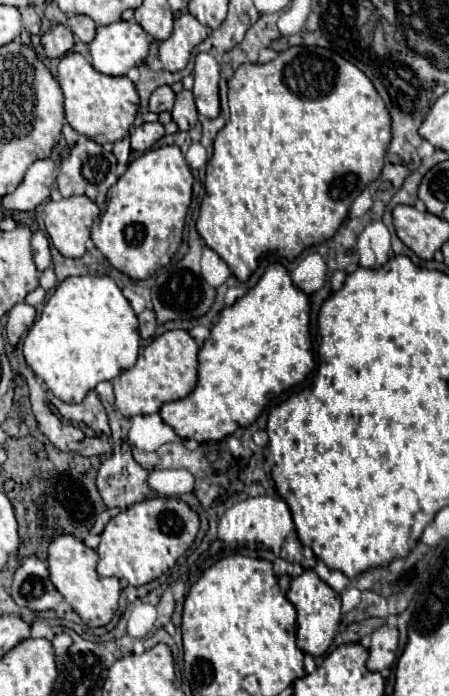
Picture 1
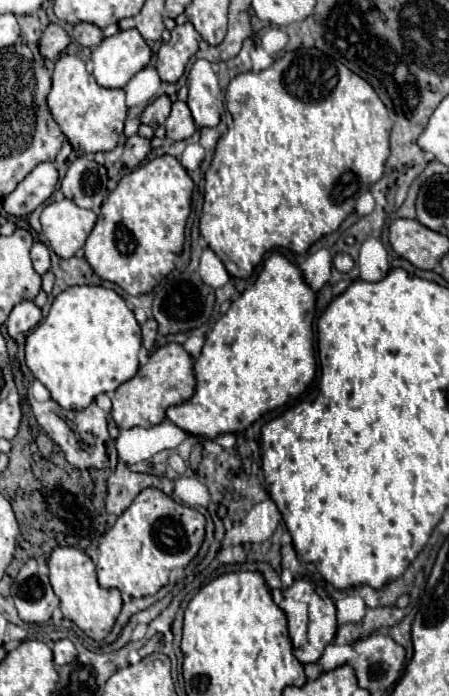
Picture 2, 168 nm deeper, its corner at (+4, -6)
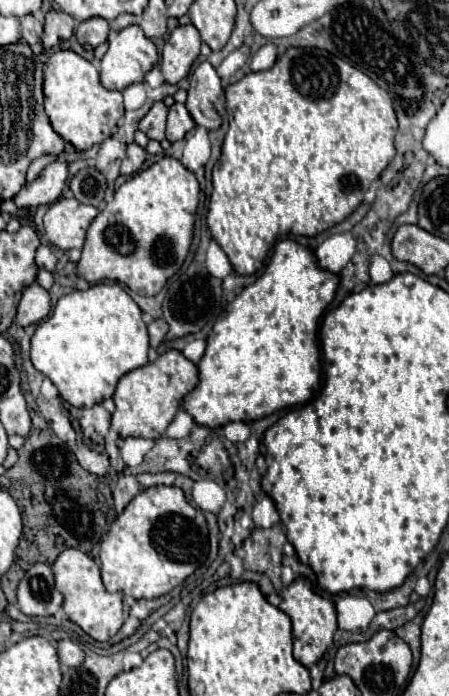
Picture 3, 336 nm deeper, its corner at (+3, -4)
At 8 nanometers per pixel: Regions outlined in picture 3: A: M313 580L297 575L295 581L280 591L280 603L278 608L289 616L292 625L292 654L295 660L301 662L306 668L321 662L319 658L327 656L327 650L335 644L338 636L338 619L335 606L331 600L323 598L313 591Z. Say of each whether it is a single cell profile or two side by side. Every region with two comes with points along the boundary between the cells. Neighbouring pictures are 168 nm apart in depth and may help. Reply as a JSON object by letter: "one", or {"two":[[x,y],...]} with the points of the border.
{"A":"one"}

